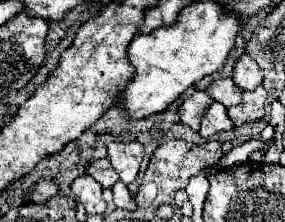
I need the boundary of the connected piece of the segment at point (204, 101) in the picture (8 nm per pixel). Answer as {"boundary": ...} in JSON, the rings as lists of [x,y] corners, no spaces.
{"boundary":[[[195,91],[181,107],[179,107],[179,117],[181,123],[191,127],[193,131],[199,131],[199,123],[205,115],[205,111],[209,109],[209,105],[213,103],[213,99],[205,93],[205,91]]]}

